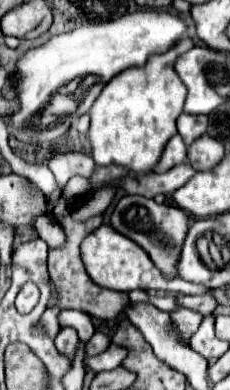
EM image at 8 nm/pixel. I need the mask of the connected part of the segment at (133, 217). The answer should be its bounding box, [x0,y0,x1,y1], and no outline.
[110,196,188,276]

